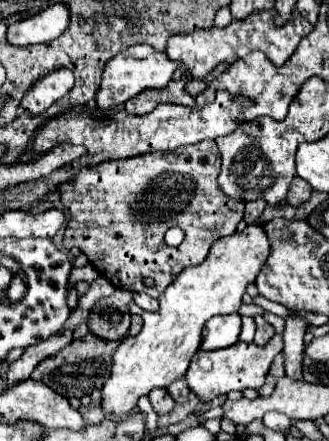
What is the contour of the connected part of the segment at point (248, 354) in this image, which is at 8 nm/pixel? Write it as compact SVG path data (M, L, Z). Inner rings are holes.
M274 336L266 346L256 346L256 344L246 344L238 342L230 348L214 350L214 352L202 352L198 350L194 354L194 360L188 366L186 372L186 384L190 392L194 392L202 402L210 402L216 396L228 394L230 390L246 390L246 388L260 388L264 384L264 378L268 374L268 368L274 360L276 354L282 352L282 336Z

